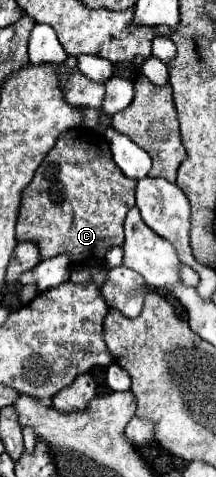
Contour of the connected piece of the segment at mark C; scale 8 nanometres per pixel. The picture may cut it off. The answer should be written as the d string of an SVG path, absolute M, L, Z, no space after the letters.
M78 127L62 133L50 153L44 157L36 169L34 179L22 191L18 221L16 221L16 239L32 241L40 249L40 261L50 259L52 255L68 255L70 261L82 263L86 267L96 267L106 261L106 253L112 247L124 243L124 217L134 207L134 189L136 181L128 179L120 167L114 163L108 141L102 133Z

